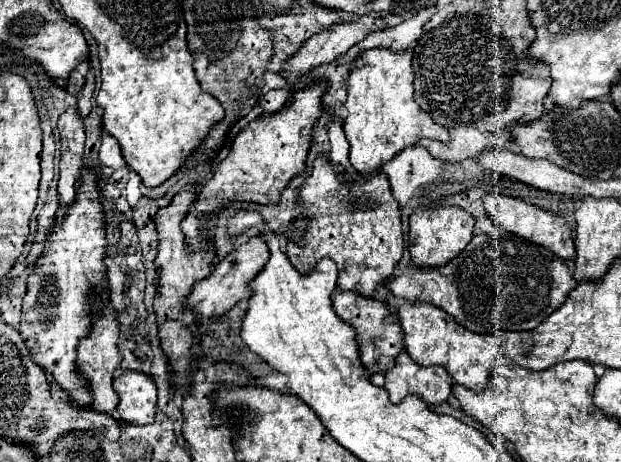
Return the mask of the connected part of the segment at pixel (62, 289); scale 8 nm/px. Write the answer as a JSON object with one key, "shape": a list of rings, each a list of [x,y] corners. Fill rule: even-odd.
{"shape":[[[92,173],[80,175],[80,189],[76,201],[60,211],[48,245],[36,263],[34,273],[28,277],[28,293],[22,303],[20,335],[26,341],[32,359],[52,373],[54,381],[70,393],[70,397],[86,407],[90,403],[90,391],[76,373],[76,345],[78,339],[90,331],[88,295],[100,293],[106,287],[106,239],[104,239],[104,207],[100,203],[100,191]]]}

